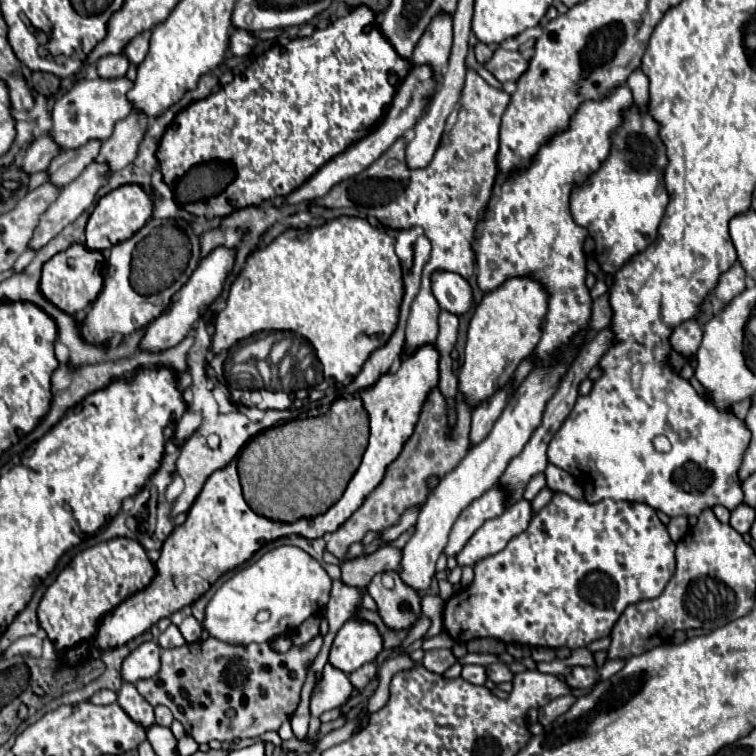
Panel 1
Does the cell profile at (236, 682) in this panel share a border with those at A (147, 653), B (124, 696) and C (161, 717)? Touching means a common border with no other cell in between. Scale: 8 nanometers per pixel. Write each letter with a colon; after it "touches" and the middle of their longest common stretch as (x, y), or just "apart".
A: touches (155, 673)
B: touches (142, 696)
C: touches (168, 709)

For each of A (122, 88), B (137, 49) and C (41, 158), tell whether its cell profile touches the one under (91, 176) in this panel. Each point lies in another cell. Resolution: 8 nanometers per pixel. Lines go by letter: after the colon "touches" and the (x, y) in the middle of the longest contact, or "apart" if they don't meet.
A: apart
B: apart
C: apart

